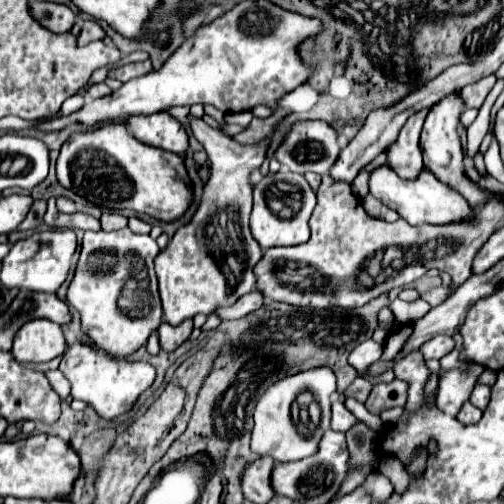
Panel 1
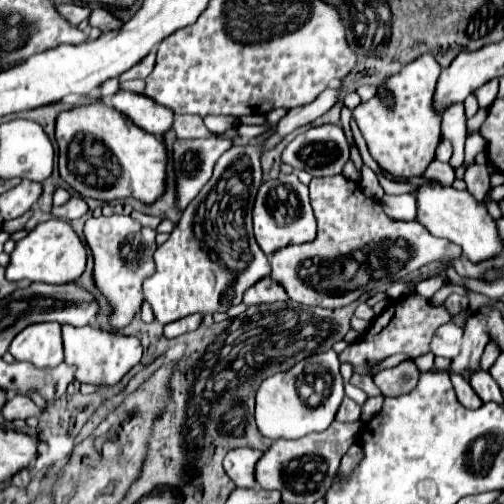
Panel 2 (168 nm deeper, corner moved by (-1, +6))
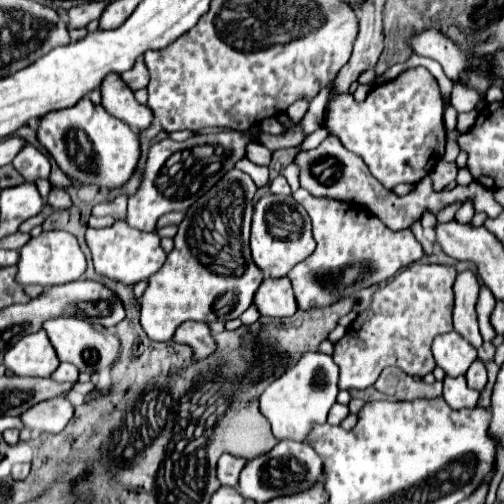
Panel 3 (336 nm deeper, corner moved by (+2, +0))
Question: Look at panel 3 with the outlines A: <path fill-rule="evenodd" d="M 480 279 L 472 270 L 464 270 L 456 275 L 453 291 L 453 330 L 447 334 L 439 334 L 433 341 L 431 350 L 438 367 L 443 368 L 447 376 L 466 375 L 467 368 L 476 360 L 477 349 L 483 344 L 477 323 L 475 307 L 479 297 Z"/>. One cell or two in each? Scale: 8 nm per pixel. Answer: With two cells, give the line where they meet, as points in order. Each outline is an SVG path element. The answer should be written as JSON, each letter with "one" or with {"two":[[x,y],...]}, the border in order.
{"A":{"two":[[453,328],[471,345],[477,348]]}}

